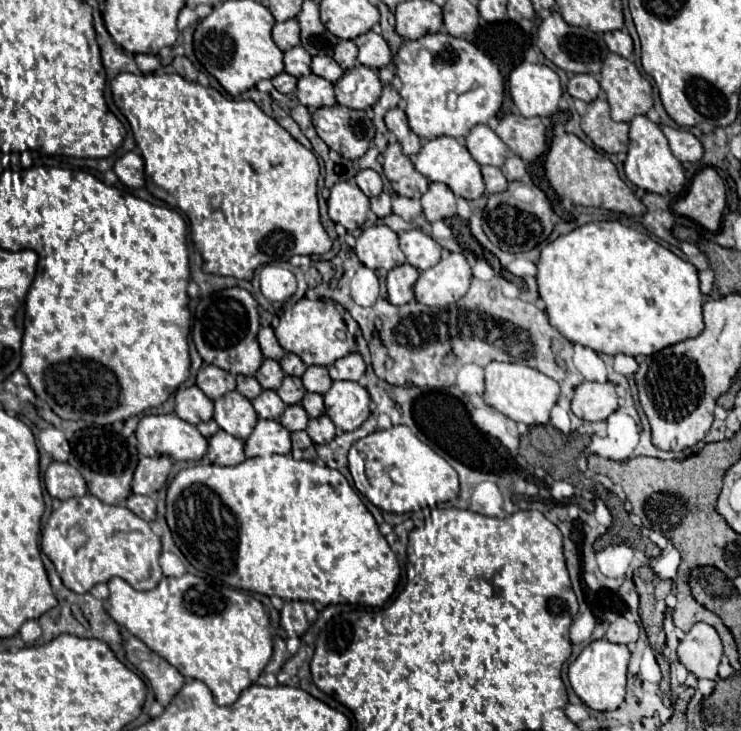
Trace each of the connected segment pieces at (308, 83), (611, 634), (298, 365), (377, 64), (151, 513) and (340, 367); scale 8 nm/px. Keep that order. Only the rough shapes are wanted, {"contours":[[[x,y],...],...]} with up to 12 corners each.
{"contours":[[[315,74],[297,82],[307,108],[335,106],[333,84]],[[619,616],[605,638],[617,644],[635,644],[639,626]],[[285,354],[279,364],[289,376],[303,376],[307,366],[295,354]],[[373,30],[355,38],[359,64],[383,68],[391,52]],[[131,494],[127,508],[143,520],[155,520],[155,500]],[[353,352],[329,366],[331,380],[359,380],[361,354]]]}

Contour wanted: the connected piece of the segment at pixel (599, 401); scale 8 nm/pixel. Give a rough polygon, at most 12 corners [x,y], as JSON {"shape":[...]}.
{"shape":[[583,382],[571,410],[587,422],[607,420],[617,410],[611,382]]}

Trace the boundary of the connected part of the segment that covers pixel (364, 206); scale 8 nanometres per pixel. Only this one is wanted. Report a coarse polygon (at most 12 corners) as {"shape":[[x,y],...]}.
{"shape":[[337,182],[329,218],[349,232],[367,220],[369,198],[353,182]]}

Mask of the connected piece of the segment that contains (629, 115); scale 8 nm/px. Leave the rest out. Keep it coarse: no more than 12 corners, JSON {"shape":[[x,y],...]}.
{"shape":[[609,54],[601,90],[615,122],[653,106],[651,84],[637,66]]}

